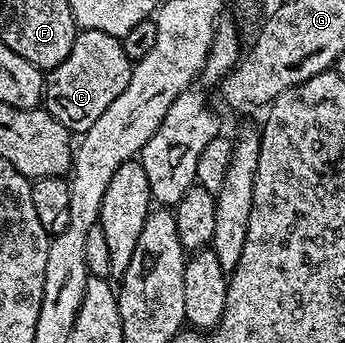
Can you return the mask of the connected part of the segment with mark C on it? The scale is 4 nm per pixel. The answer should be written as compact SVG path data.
M78 30L75 45L71 45L71 53L67 53L67 61L45 75L44 110L71 133L84 133L95 125L95 121L99 121L107 105L111 105L111 101L115 101L115 97L127 89L132 72L133 63L127 53L123 53L118 36Z

